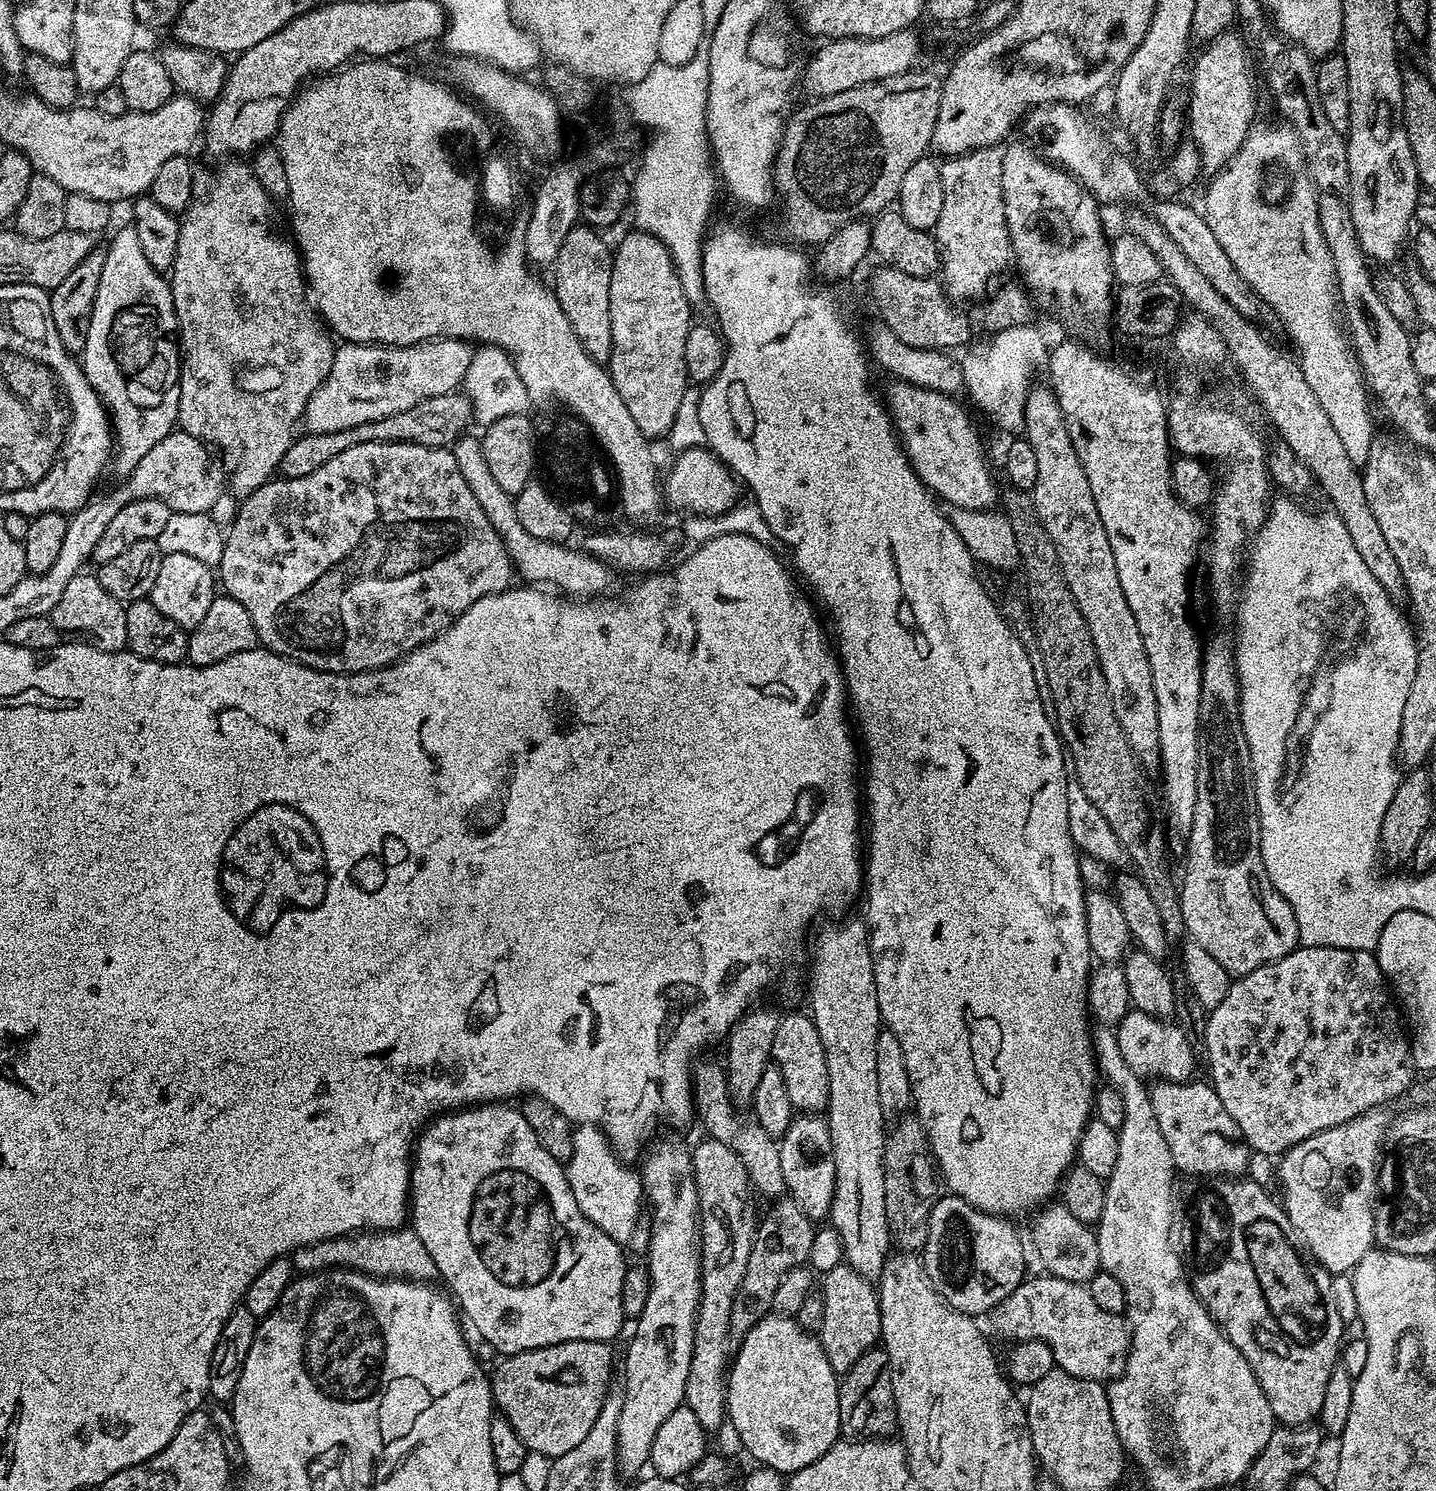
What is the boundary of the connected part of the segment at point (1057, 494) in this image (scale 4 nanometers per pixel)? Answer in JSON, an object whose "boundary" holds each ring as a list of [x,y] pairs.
{"boundary":[[[1047,383],[1038,384],[1030,388],[1026,398],[1022,429],[1038,461],[1038,482],[1030,489],[1034,507],[1054,542],[1064,582],[1090,628],[1121,729],[1140,764],[1156,766],[1160,762],[1158,702],[1150,678],[1146,646],[1142,646],[1134,610],[1130,610],[1130,602],[1126,602],[1126,594],[1122,594],[1118,566],[1114,566],[1114,550],[1110,538],[1106,538],[1106,526],[1102,526],[1102,518],[1098,518],[1090,478],[1086,478],[1078,450],[1074,450],[1074,442],[1070,442],[1062,406],[1058,406],[1058,398]]]}

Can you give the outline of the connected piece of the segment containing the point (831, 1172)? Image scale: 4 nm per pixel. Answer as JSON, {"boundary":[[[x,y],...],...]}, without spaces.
{"boundary":[[[820,1114],[793,1115],[790,1126],[778,1140],[782,1160],[782,1173],[785,1178],[787,1195],[814,1222],[829,1215],[836,1189],[836,1171],[832,1157],[832,1139],[828,1133],[828,1122]]]}

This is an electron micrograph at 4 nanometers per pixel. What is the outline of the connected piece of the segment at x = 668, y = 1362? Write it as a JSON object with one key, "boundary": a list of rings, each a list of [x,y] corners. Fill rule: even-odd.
{"boundary":[[[659,1140],[643,1153],[638,1164],[646,1204],[647,1207],[648,1204],[652,1207],[646,1253],[650,1294],[646,1298],[646,1307],[642,1314],[635,1317],[636,1329],[632,1332],[632,1341],[629,1342],[628,1353],[624,1356],[624,1401],[622,1414],[618,1414],[616,1439],[618,1468],[624,1474],[636,1472],[643,1464],[645,1467],[649,1463],[658,1426],[662,1426],[662,1422],[666,1422],[666,1418],[670,1418],[670,1414],[674,1414],[674,1410],[684,1404],[686,1374],[690,1374],[690,1354],[694,1350],[696,1308],[700,1304],[700,1207],[696,1183],[692,1177],[692,1154],[689,1145],[684,1145],[680,1140]]]}

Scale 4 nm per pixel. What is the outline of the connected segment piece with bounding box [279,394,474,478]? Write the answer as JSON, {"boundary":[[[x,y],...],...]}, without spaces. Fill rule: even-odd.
{"boundary":[[[463,394],[426,398],[410,410],[402,410],[402,414],[390,414],[390,418],[378,418],[374,422],[366,422],[350,430],[334,430],[334,434],[304,432],[297,435],[290,450],[282,458],[279,471],[287,478],[302,478],[306,474],[314,474],[318,466],[326,466],[326,462],[330,462],[330,458],[335,458],[337,454],[342,454],[342,450],[350,450],[350,446],[366,442],[448,448],[469,431],[468,423],[471,425],[473,420],[472,403]]]}

